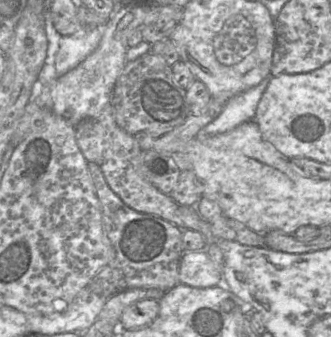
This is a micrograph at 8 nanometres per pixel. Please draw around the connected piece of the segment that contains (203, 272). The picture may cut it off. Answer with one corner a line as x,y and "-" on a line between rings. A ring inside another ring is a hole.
206,250
184,252
180,260
179,283
205,288
217,286
223,280

